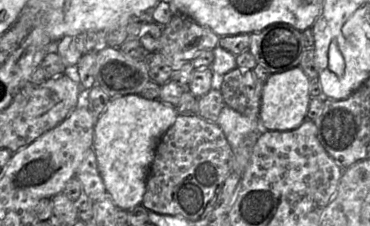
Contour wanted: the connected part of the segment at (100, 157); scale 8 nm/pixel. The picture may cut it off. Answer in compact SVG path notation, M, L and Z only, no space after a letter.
M139 94L111 98L103 113L97 118L94 128L93 148L99 173L106 192L119 209L131 210L141 205L146 191L146 181L153 162L157 144L178 116L176 107L158 100L149 100Z

